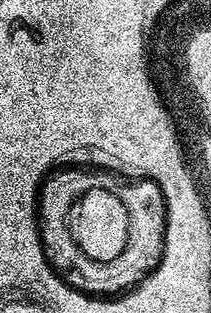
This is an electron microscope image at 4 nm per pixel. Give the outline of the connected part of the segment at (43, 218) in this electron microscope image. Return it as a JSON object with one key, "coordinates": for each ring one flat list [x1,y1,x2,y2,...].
{"coordinates":[[60,166,49,172,38,193,38,227,40,230,40,245,44,248,44,256,48,259,48,265,52,267,53,272,60,279,65,280,71,288,78,288,89,294,92,294,95,288,100,288,100,285,103,285,104,288,112,288,112,268,116,268,116,264,108,264,106,261,102,261,104,276,100,276,100,268,92,268,92,264,76,264,76,249,78,249,78,246,72,236,69,224,71,208,75,206,76,201,87,194,91,188,97,187,98,180,95,176,97,173,95,171,92,171,93,173,83,172,80,168,64,167,68,166]]}

